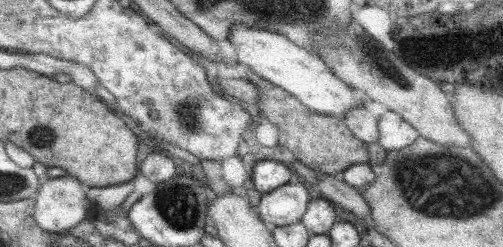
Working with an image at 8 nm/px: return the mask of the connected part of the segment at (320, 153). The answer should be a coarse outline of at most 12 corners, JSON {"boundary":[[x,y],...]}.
{"boundary":[[258,74],[281,145],[334,176],[369,163],[344,118],[316,113]]}

